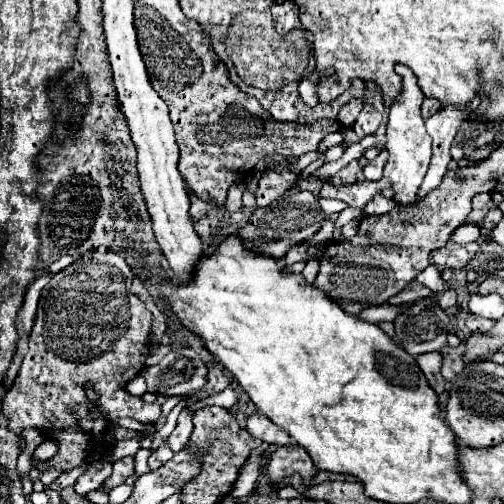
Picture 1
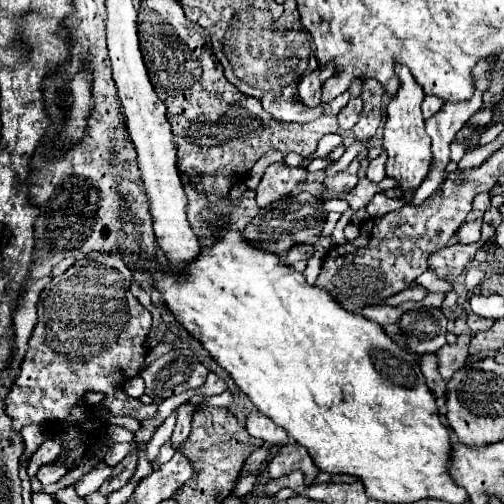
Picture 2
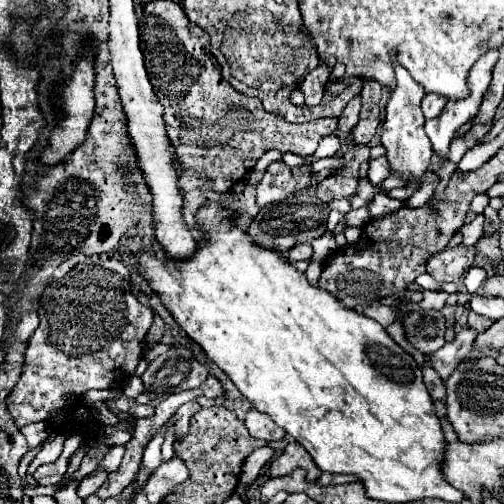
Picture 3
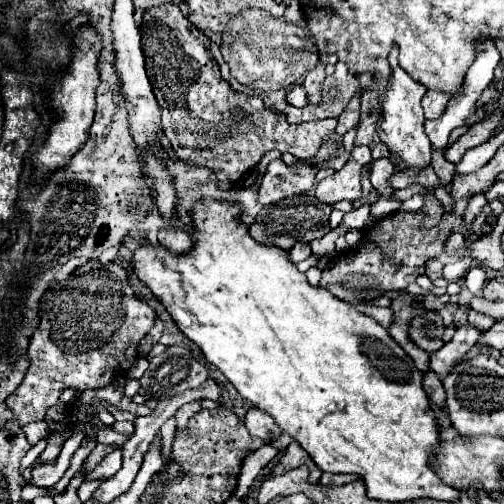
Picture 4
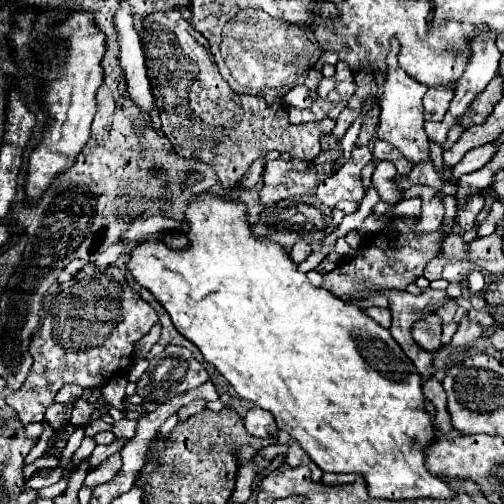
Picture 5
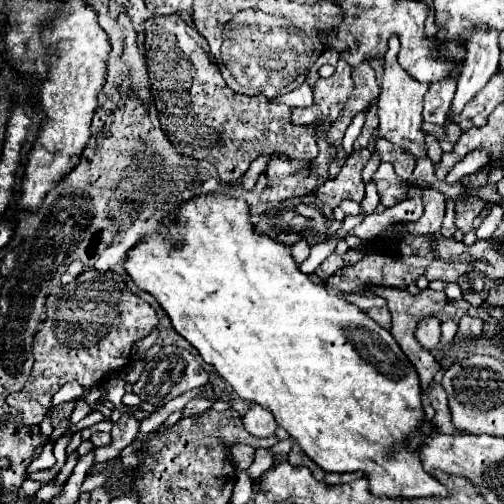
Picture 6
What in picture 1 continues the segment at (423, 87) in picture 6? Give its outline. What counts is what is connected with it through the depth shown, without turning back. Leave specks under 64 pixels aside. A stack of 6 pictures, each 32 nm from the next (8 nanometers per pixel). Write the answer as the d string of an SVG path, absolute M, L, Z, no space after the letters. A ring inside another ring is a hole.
M397 64L395 66L397 74L402 76L402 86L404 90L400 92L398 100L392 102L390 106L390 116L386 124L386 150L388 150L388 162L384 168L384 176L392 180L392 190L394 190L394 200L400 202L402 206L414 204L416 202L416 192L426 176L428 170L428 160L432 154L432 138L426 134L424 120L420 116L420 104L424 100L424 92L418 86L417 78L407 66Z

